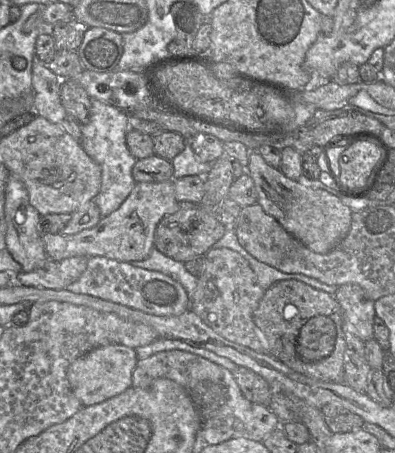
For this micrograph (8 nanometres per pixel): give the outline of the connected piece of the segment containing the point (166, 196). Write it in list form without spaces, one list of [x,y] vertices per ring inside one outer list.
[[[174,181],[136,183],[123,203],[108,216],[102,217],[97,225],[73,235],[45,234],[41,240],[47,259],[61,261],[75,256],[103,256],[121,262],[141,261],[153,248],[154,232],[162,218],[175,212]]]

